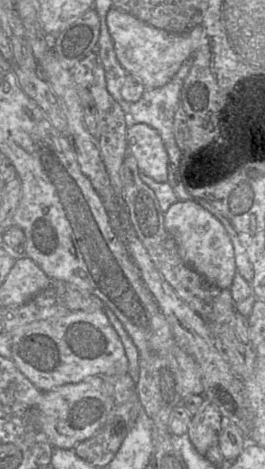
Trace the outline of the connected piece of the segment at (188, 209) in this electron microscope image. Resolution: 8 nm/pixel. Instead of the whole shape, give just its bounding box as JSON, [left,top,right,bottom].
[164,201,236,288]

